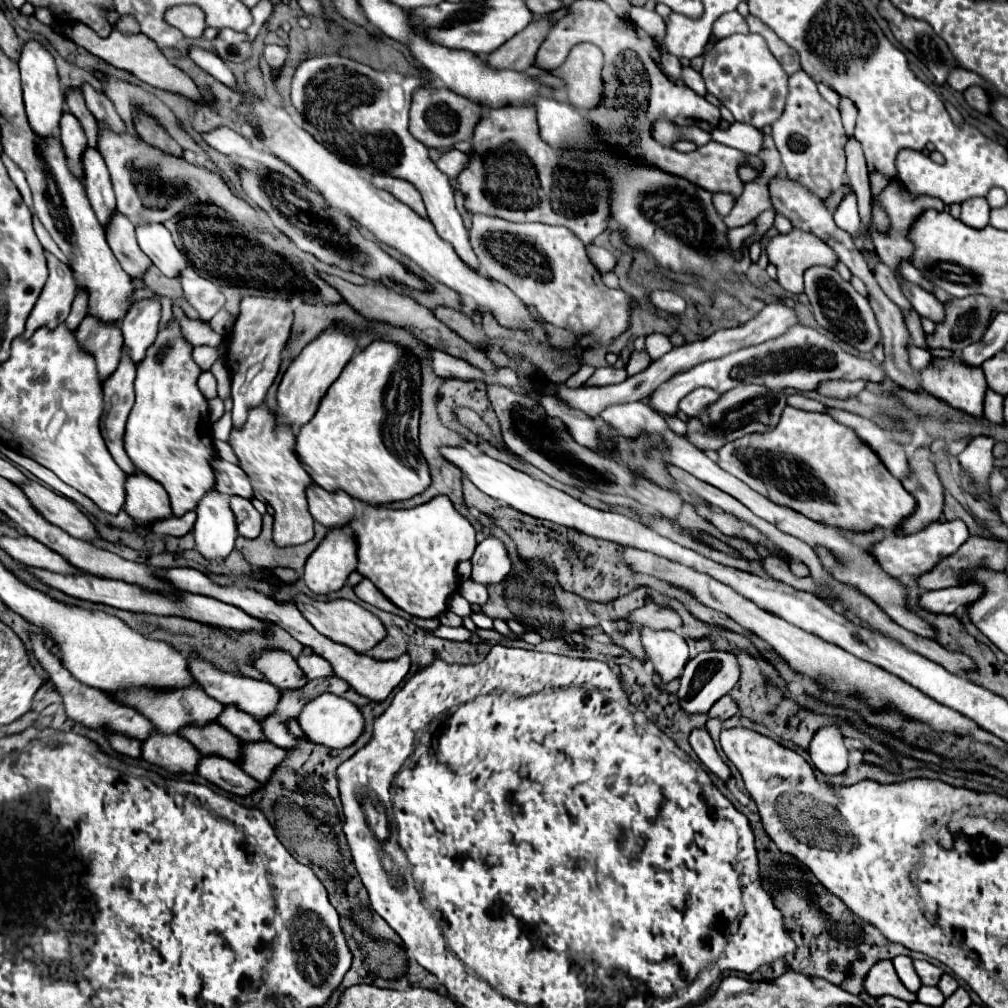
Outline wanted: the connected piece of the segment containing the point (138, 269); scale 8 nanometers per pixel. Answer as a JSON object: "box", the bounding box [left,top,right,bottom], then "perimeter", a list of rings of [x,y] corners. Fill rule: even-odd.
{"box":[107,212,151,278],"perimeter":[[[119,212],[113,216],[113,222],[107,226],[107,242],[115,258],[119,260],[121,268],[131,278],[143,278],[147,268],[151,266],[151,260],[145,256],[145,252],[141,252],[133,224]]]}

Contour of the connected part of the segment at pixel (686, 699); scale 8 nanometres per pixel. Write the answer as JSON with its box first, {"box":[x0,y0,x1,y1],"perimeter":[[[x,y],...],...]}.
{"box":[677,650,739,716],"perimeter":[[[709,650],[709,652],[697,654],[695,658],[691,658],[687,662],[687,666],[683,668],[683,672],[679,676],[679,690],[677,690],[679,708],[683,710],[685,716],[705,714],[721,696],[725,696],[737,684],[737,680],[739,680],[739,668],[737,668],[735,654],[719,652],[719,650]]]}

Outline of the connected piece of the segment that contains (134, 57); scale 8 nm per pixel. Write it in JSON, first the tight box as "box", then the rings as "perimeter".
{"box":[71,10,207,102],"perimeter":[[[113,10],[107,12],[107,22],[111,24],[111,36],[109,36],[109,38],[99,38],[93,30],[89,30],[89,28],[83,26],[83,24],[71,26],[71,30],[73,30],[71,36],[73,36],[75,44],[77,44],[77,46],[83,46],[85,50],[89,50],[91,54],[103,58],[105,62],[113,64],[115,68],[121,68],[121,70],[133,74],[135,78],[139,78],[141,82],[145,82],[145,84],[149,84],[149,86],[155,86],[155,88],[159,88],[159,90],[167,90],[167,92],[173,92],[173,94],[181,94],[181,96],[187,96],[187,98],[197,100],[197,102],[207,102],[207,100],[201,96],[201,92],[199,92],[199,88],[195,86],[195,82],[193,82],[185,72],[181,72],[175,64],[171,64],[171,62],[161,54],[161,50],[153,44],[153,40],[149,40],[145,34],[123,34],[123,32],[119,32],[119,28],[117,28],[117,24],[119,24],[119,14],[113,12]]]}

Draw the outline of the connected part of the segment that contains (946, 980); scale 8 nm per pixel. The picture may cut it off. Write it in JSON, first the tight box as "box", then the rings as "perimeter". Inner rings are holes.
{"box":[937,974,959,996],"perimeter":[[[943,974],[941,980],[939,980],[939,984],[937,984],[937,988],[939,988],[945,996],[951,996],[951,994],[959,988],[959,982],[957,982],[955,976],[951,976],[951,974]]]}

